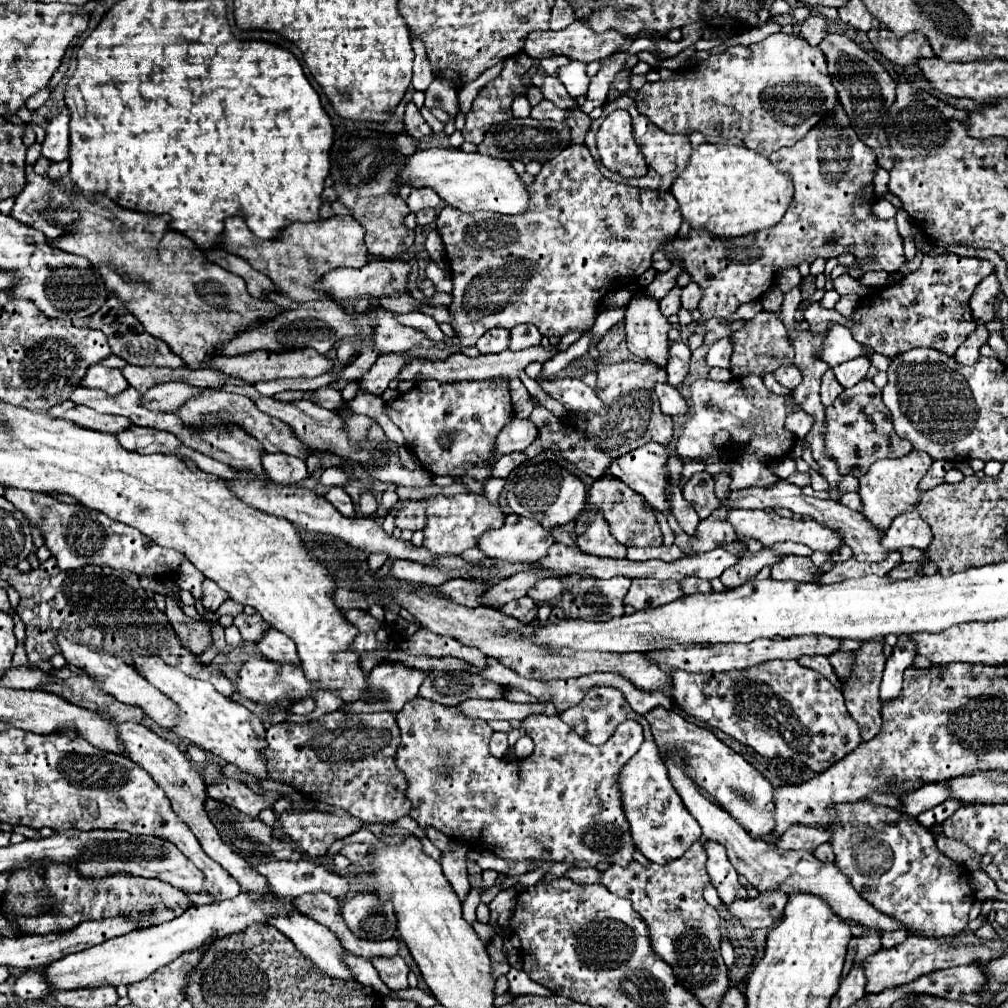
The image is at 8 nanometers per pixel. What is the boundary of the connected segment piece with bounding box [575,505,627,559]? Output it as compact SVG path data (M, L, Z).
M589 505L583 511L583 515L593 517L593 521L587 525L587 531L575 539L577 547L587 555L609 557L609 559L625 559L627 547L617 543L615 537L611 537L609 525L603 521L603 513L595 505Z

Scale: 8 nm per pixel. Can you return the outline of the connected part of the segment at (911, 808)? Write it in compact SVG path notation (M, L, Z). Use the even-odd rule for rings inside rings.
M945 781L941 783L927 783L911 793L905 793L899 797L901 801L901 813L909 817L917 817L919 813L941 805L951 797L951 789L947 787Z

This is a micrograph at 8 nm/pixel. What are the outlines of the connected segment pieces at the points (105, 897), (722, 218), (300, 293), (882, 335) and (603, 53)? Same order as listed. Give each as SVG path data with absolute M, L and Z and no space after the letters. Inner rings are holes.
M49 865L45 873L45 883L55 893L59 911L47 911L37 917L19 917L19 927L25 935L47 935L57 931L73 929L77 923L89 921L89 919L107 919L107 917L131 917L141 923L141 927L159 925L165 921L171 921L179 917L187 905L191 903L187 895L181 889L175 889L159 879L145 879L145 877L133 877L127 873L109 875L97 881L95 889L81 889L79 873L65 865Z
M703 143L693 149L693 155L683 171L683 175L673 183L671 193L675 195L683 219L691 229L709 229L719 237L739 237L749 235L767 227L777 225L793 199L793 183L787 173L781 173L767 157L743 147L743 145L709 145Z
M229 217L225 221L225 239L221 249L243 257L257 271L265 273L283 295L293 301L311 301L325 299L325 291L317 287L319 277L337 267L363 267L371 257L363 241L363 227L353 217L331 217L319 223L293 223L287 227L279 239L263 241L249 231L241 217Z
M953 253L947 255L925 255L923 263L919 267L919 271L909 273L907 277L903 277L897 283L889 283L883 287L877 287L875 291L871 291L867 295L867 299L863 297L857 305L857 309L851 315L841 315L835 309L825 309L821 307L817 301L811 303L803 317L809 323L809 333L819 335L819 333L827 333L835 323L847 327L853 333L853 339L859 343L867 343L869 347L875 347L877 353L887 355L887 357L897 357L899 353L907 351L907 349L915 349L915 347L929 347L929 349L937 349L945 355L955 355L957 347L969 337L969 333L975 331L975 323L973 317L969 317L969 297L973 293L973 289L987 277L995 273L995 265L985 261L985 259L977 259L977 257L957 257Z
M573 21L569 27L561 29L561 31L533 31L527 39L525 39L525 53L533 59L545 59L545 57L553 57L553 55L565 55L569 59L575 61L583 61L583 63L591 63L591 61L601 61L609 55L613 55L617 51L617 47L625 45L629 39L623 39L623 35L617 35L617 31L605 31L605 33L595 33L591 29L587 29L583 23Z

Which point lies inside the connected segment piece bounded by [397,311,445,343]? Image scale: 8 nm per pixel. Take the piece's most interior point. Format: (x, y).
(424, 323)

